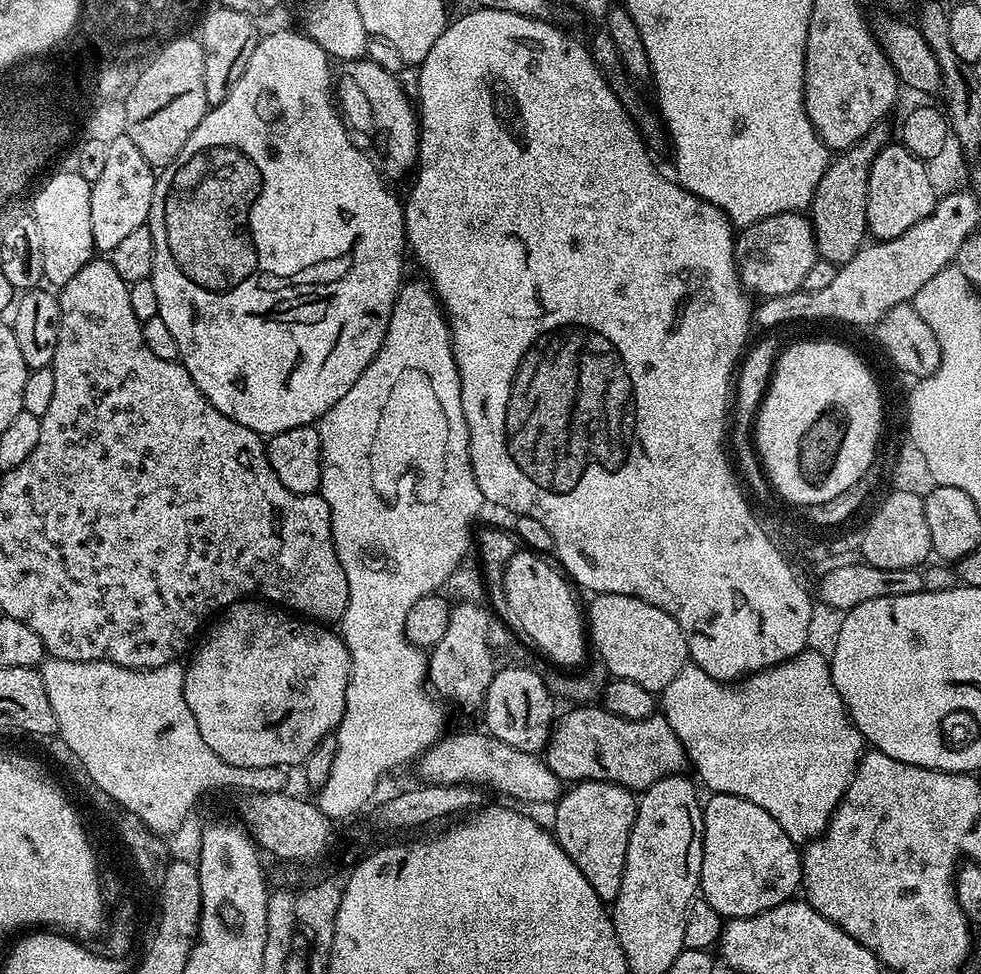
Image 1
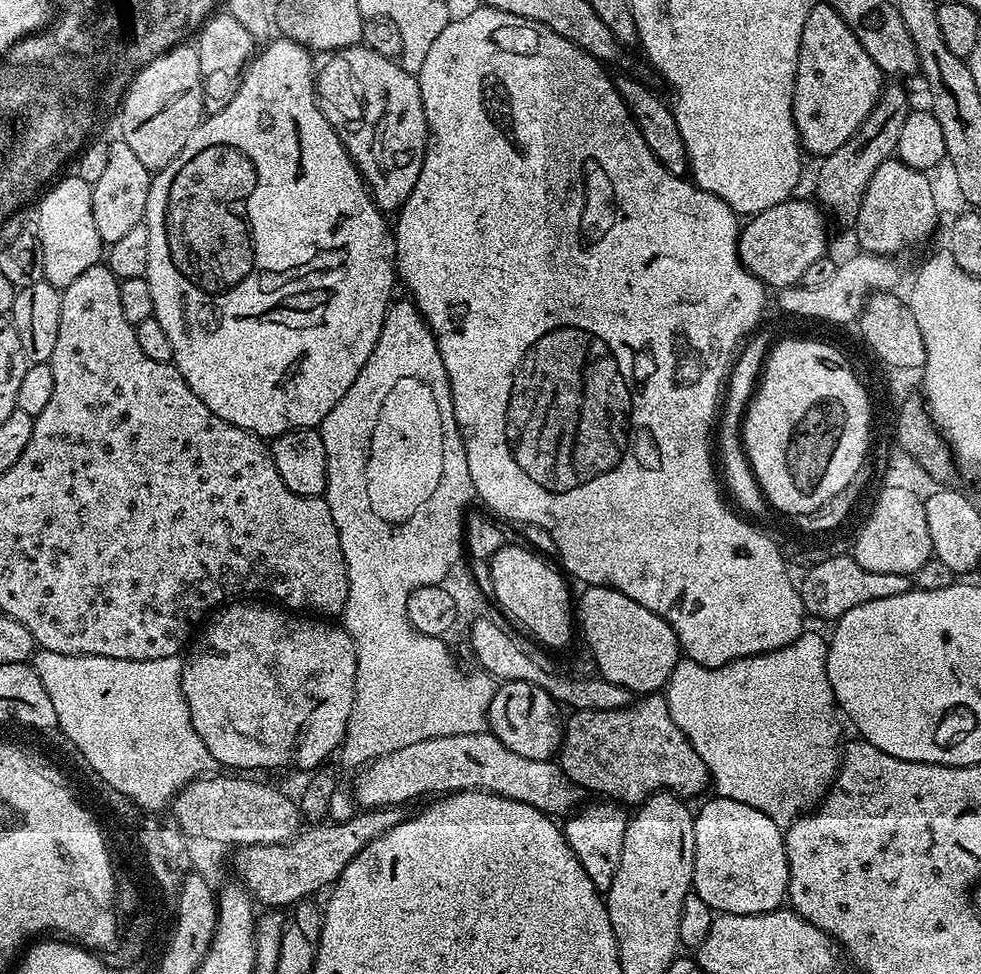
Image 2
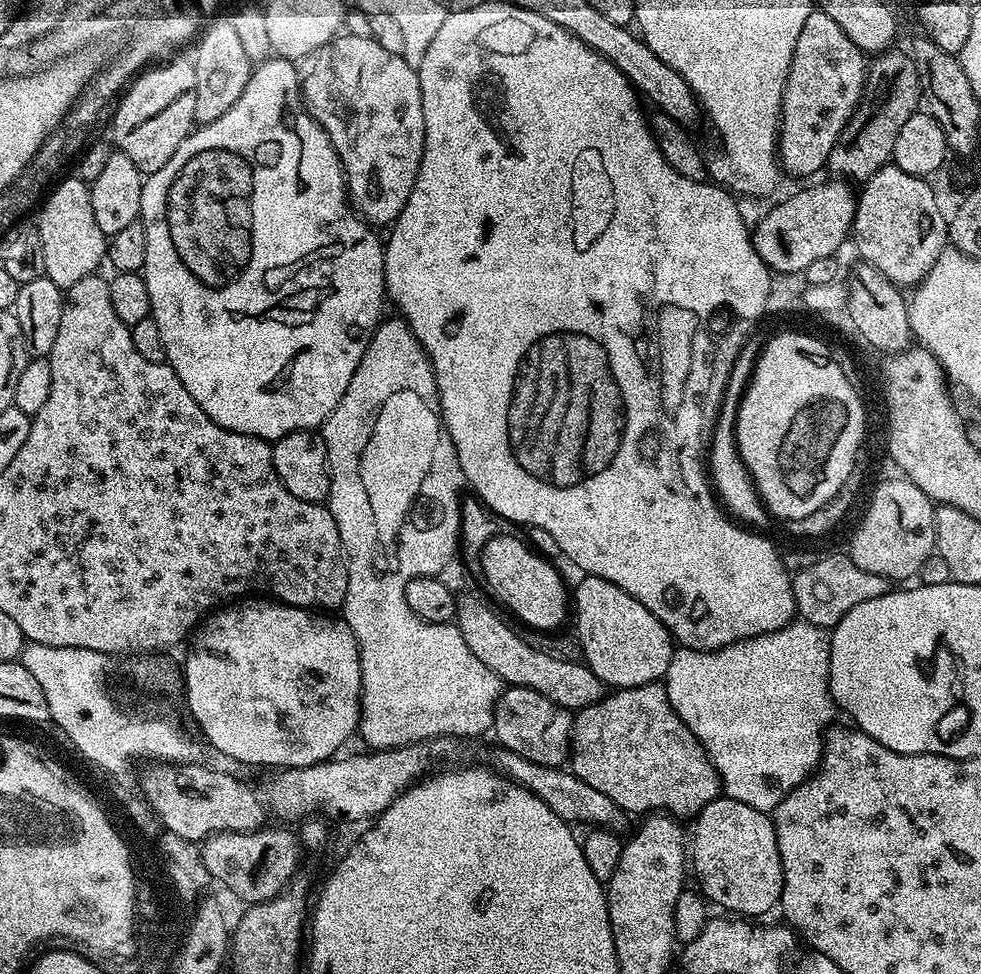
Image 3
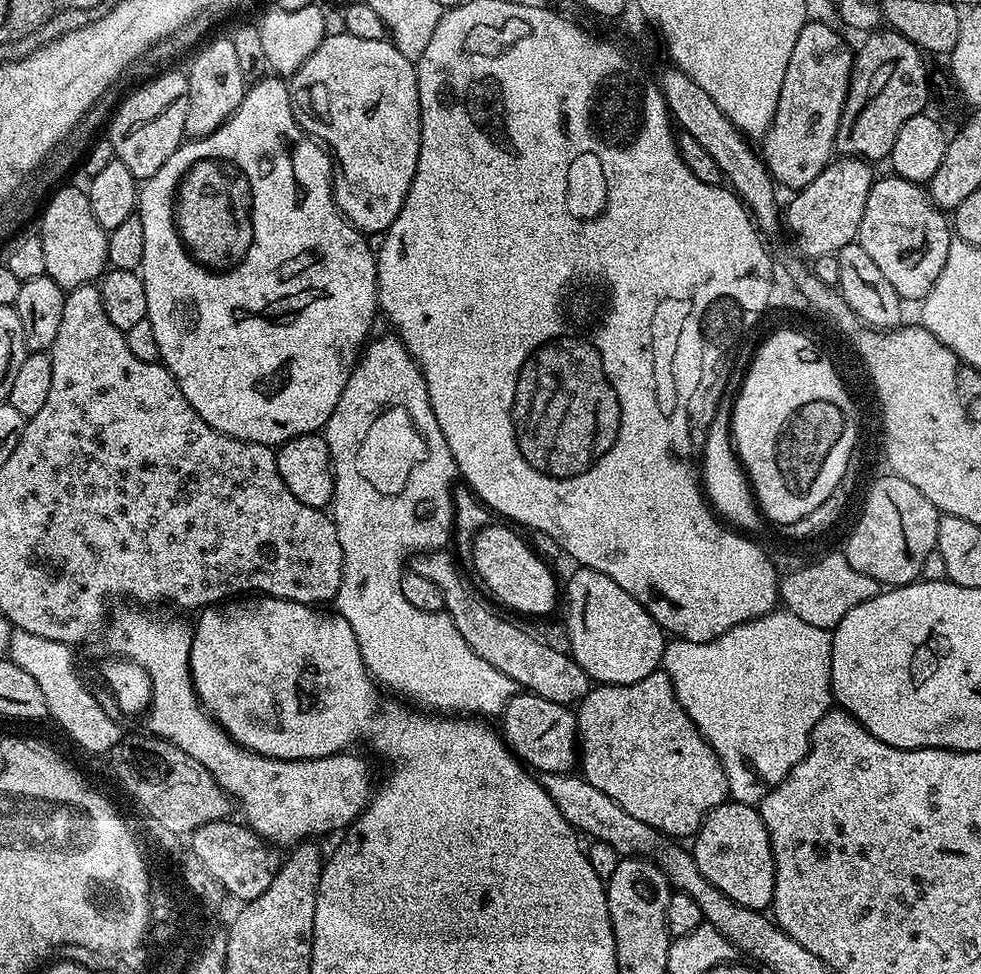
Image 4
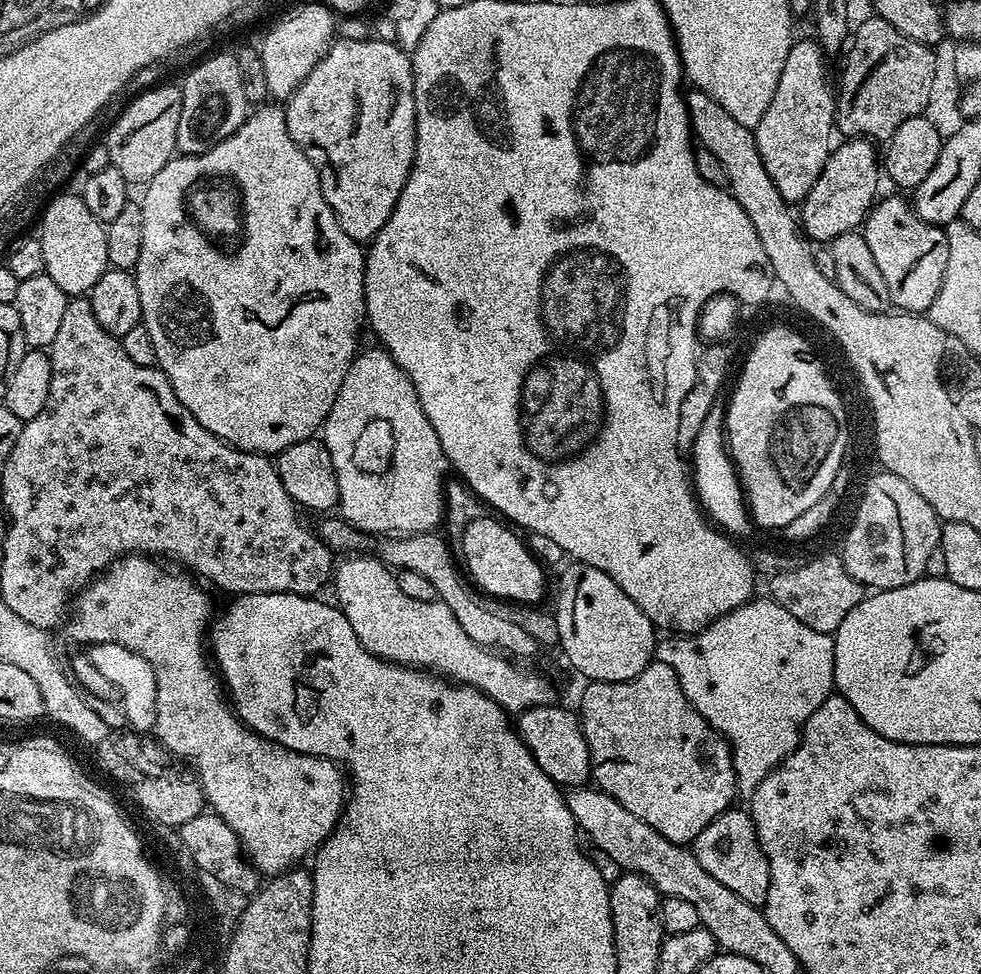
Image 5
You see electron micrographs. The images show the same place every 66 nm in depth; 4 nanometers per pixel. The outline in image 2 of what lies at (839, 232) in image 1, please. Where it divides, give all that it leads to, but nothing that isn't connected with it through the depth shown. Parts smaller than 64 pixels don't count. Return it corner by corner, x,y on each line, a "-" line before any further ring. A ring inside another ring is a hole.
881,91
876,105
870,114
858,126
858,130
834,154
823,157
819,161
820,173
816,176
816,196
821,209
826,210
840,224
855,225
858,210
862,206
862,198
866,194
866,186
870,178
874,178
874,170
882,166
882,162
896,156
898,134
902,131
902,122
906,122
910,111
908,96
904,92

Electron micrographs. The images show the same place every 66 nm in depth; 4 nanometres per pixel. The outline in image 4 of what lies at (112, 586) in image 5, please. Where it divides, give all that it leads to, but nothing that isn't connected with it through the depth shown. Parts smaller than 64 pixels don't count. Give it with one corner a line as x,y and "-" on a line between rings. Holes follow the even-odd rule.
128,606
132,608
116,608
111,609
110,612
110,623
107,625
106,633
108,632
108,648
109,653
112,654
128,654
132,648
132,644
144,644
145,656
142,657
143,665
145,670
148,672
150,679
152,679
152,700
151,700
151,711
154,712
152,716
152,728
157,737
162,740
171,742
176,748
182,749
186,754
190,754
190,758
194,758
194,762
198,762
202,766
206,766
206,770
215,778
216,785
228,793
229,797
238,805
238,812
242,815
243,823
247,824
252,831
257,832
264,840
268,841
273,846
281,846
280,844
286,844
285,846
293,846
299,844
302,840
310,840
313,838
320,838
323,832
328,832
331,828
340,828
339,830
347,829
349,826
355,825
356,817
360,815
368,806
368,801
374,791
374,780
372,784
372,776
368,773
368,764
360,756
351,756
351,751
345,750
340,753
339,756
323,756
322,758
314,758
313,760
279,760
273,756
264,756
262,753
253,750
248,746
241,746
234,743
230,737
225,734
223,728
204,711
203,706
200,704
200,699
196,696
196,689
192,686
192,667
190,666
190,650
192,649
192,628
189,625
184,625
180,620
159,620
156,616
151,616
151,611
145,610
140,606
-
164,656
168,658
168,662
174,662
174,670
178,668
180,672
180,698
164,698
-
164,704
170,705
172,711
170,713
170,719
172,724
168,721
164,713

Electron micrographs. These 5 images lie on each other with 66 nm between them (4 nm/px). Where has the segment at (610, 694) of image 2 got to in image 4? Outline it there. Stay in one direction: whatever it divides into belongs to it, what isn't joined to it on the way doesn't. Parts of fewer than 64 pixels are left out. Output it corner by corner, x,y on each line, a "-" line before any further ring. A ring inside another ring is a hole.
429,550
411,557
411,571
422,574
422,578
430,578
438,590
442,590
444,611
458,626
458,634
466,638
466,646
478,654
478,658
486,658
494,670
502,670
506,678
510,678
521,689
533,692
536,696
546,698
550,702
558,702
569,706
579,705
580,699
594,686
588,679
586,670
578,666
568,652
550,650
550,646
542,646
535,638
530,638
519,623
511,624
504,616
499,616
488,604
483,604
476,597
476,592
460,577
461,569
451,551

